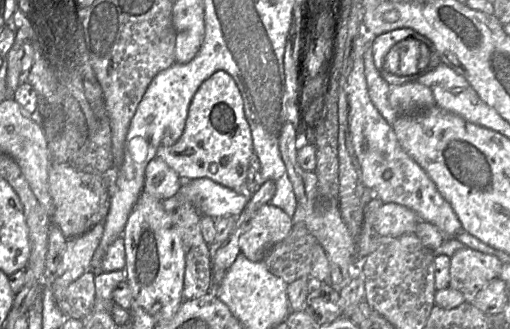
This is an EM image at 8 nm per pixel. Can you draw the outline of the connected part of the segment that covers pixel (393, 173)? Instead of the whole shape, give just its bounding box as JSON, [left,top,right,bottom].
[346,23,463,238]

